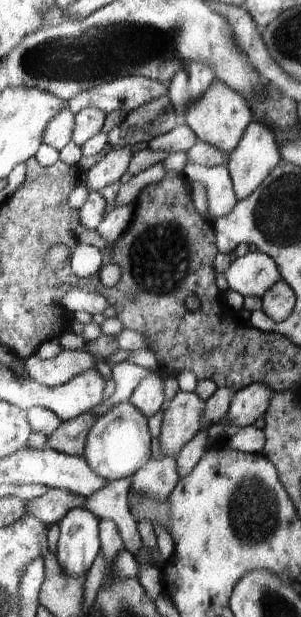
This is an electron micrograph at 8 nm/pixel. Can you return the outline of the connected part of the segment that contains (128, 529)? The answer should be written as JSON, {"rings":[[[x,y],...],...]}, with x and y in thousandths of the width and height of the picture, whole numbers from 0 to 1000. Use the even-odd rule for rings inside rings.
{"rings":[[[435,775],[359,780],[349,789],[286,807],[279,823],[329,843],[369,841],[399,857],[415,891],[452,903],[468,893],[472,877],[455,843],[429,828],[432,791]]]}

